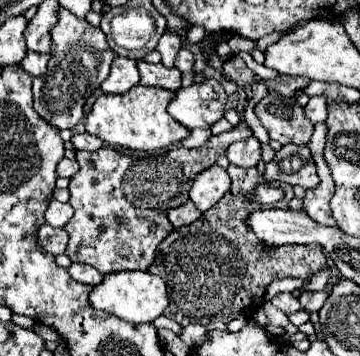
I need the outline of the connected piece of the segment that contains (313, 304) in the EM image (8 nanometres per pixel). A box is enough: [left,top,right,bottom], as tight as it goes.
[299,291,327,313]

